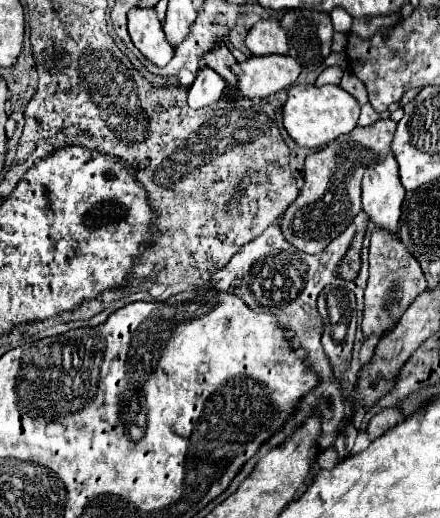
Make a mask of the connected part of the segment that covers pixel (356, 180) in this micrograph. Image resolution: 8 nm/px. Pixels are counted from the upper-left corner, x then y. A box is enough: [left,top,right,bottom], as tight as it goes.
[281,119,397,253]

